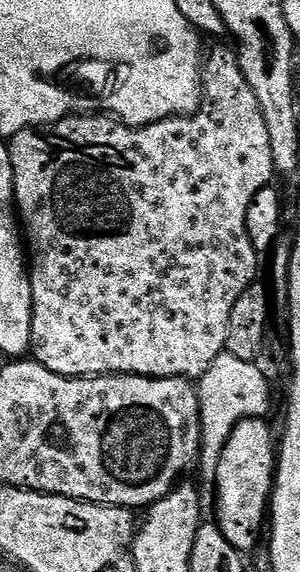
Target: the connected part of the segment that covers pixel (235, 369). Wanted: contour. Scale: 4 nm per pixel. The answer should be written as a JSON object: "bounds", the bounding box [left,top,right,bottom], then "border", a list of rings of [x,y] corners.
{"bounds":[196,353,269,477],"border":[[[223,353],[211,361],[211,369],[203,373],[196,384],[197,396],[201,402],[201,457],[200,466],[205,466],[207,476],[213,477],[219,465],[220,455],[228,444],[232,431],[240,422],[249,418],[268,416],[269,413],[269,379],[260,371],[260,366],[251,361],[242,361],[240,357]]]}

